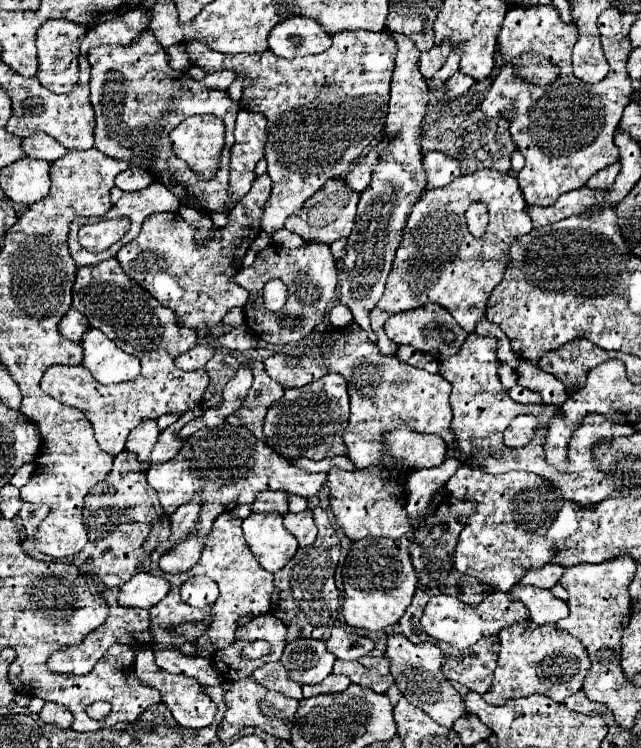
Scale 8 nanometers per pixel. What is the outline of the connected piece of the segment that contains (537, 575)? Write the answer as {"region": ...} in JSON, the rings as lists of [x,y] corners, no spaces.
{"region":[[[547,563],[547,565],[537,567],[537,569],[527,569],[519,583],[521,585],[541,587],[541,589],[551,589],[553,585],[557,585],[557,581],[559,581],[561,575],[563,575],[563,567],[561,565]]]}

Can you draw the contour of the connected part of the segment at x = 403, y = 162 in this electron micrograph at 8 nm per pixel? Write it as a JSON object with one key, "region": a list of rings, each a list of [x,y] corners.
{"region":[[[389,33],[389,35],[397,43],[395,71],[393,71],[393,79],[391,79],[391,101],[389,101],[389,113],[387,113],[387,121],[385,121],[385,135],[389,135],[393,139],[393,143],[387,147],[385,153],[381,153],[381,159],[379,159],[379,163],[373,171],[373,177],[371,177],[371,185],[365,189],[365,193],[361,193],[361,201],[359,201],[359,207],[357,207],[357,221],[355,221],[355,227],[353,227],[349,239],[347,239],[347,255],[343,257],[343,269],[341,269],[341,275],[339,275],[341,303],[345,303],[351,309],[351,313],[355,317],[355,323],[359,327],[363,327],[363,331],[373,341],[377,341],[377,333],[371,329],[369,313],[383,295],[385,279],[391,271],[393,255],[395,255],[395,249],[401,241],[401,231],[405,227],[407,215],[409,215],[413,203],[421,197],[423,187],[425,187],[425,171],[423,171],[423,155],[421,155],[419,137],[421,137],[421,123],[423,123],[427,103],[429,103],[429,87],[427,87],[425,77],[419,71],[421,51],[417,51],[417,45],[407,35],[393,35],[393,33]]]}

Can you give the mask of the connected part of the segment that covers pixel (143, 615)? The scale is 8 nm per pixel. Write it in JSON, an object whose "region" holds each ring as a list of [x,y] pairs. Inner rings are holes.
{"region":[[[89,575],[89,581],[95,583],[99,593],[105,597],[105,601],[109,605],[109,617],[101,627],[97,627],[95,631],[85,635],[85,639],[79,645],[63,647],[63,649],[49,655],[47,667],[57,675],[67,675],[67,677],[71,677],[71,675],[77,675],[77,677],[87,675],[113,643],[125,643],[125,645],[129,645],[133,649],[149,647],[149,639],[151,639],[151,635],[149,635],[149,611],[147,609],[133,609],[133,607],[119,607],[119,603],[117,603],[117,591],[119,589],[117,587],[113,587],[113,589],[105,587],[95,575]]]}

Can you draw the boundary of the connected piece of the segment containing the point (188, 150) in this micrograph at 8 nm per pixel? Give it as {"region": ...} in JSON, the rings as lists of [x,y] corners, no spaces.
{"region":[[[193,115],[169,133],[173,153],[205,179],[217,169],[223,135],[223,121],[213,115]]]}

